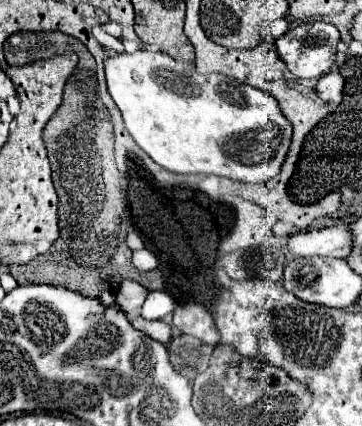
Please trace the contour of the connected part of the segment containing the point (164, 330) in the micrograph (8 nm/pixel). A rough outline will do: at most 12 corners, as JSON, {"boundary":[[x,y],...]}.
{"boundary":[[132,320],[132,326],[152,340],[166,344],[172,338],[164,320]]}

